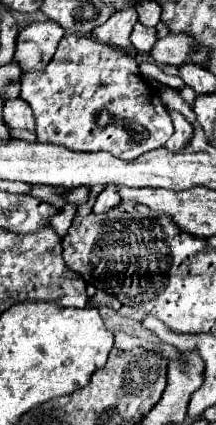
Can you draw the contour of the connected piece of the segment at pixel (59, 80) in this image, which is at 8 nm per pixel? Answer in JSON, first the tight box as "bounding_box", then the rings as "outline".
{"bounding_box":[21,35,173,161],"outline":[[[65,35],[57,47],[51,63],[41,71],[23,73],[21,97],[31,105],[35,113],[35,135],[43,143],[63,145],[71,151],[109,151],[111,155],[131,161],[139,155],[163,147],[173,135],[173,125],[163,107],[159,95],[147,87],[139,73],[139,65],[133,57],[115,51],[103,43],[93,41],[91,37]]]}

